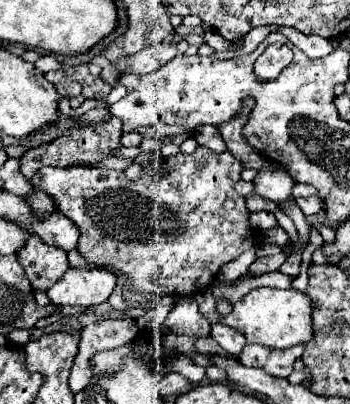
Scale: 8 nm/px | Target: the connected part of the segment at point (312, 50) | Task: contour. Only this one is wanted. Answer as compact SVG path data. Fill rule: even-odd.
M280 28L280 32L308 58L324 58L334 50L330 40L322 40L322 36L306 36L294 28Z

